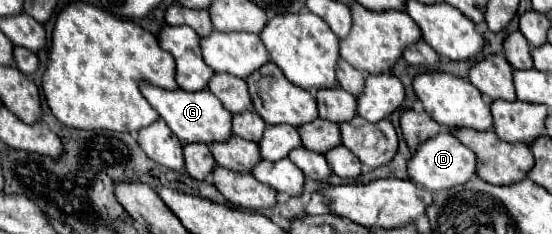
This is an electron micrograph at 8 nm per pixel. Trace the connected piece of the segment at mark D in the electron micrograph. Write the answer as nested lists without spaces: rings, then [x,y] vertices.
[[[441,130],[437,136],[423,140],[423,144],[419,144],[415,154],[407,162],[407,172],[415,184],[423,186],[425,190],[437,192],[437,190],[459,186],[471,180],[473,176],[477,176],[475,164],[477,164],[475,154],[465,144],[461,144],[455,136],[451,136],[447,130]]]

